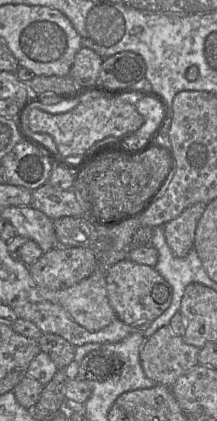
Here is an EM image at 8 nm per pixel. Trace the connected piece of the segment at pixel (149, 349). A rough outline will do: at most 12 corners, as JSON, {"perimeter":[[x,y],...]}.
{"perimeter":[[164,326],[141,346],[149,379],[171,387],[199,350]]}

